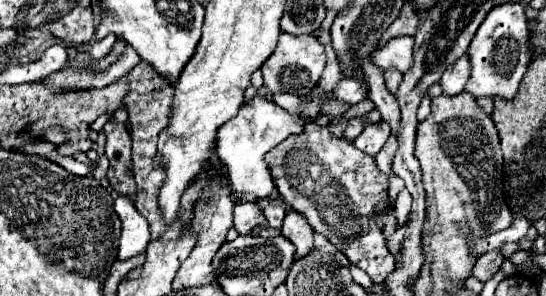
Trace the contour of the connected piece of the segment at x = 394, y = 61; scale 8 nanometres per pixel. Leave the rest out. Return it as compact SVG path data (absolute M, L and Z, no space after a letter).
M394 37L386 41L384 47L376 45L376 49L370 53L370 59L382 71L396 67L400 73L406 73L412 65L412 49L414 49L412 37Z

